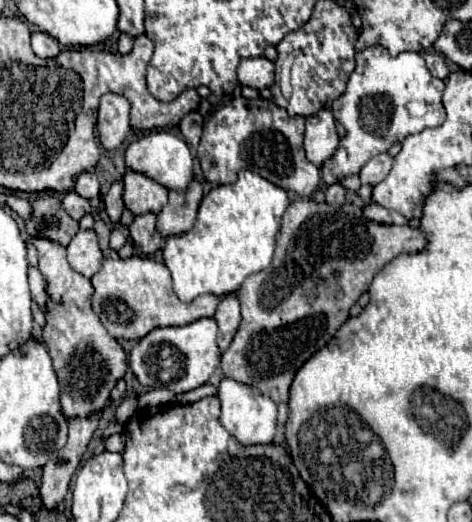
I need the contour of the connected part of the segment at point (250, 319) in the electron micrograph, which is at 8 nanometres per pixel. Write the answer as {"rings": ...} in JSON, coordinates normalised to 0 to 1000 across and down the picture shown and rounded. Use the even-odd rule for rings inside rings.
{"rings":[[[661,379],[623,383],[597,418],[576,506],[564,517],[525,529],[500,559],[513,586],[513,621],[487,667],[470,678],[475,720],[542,739],[581,770],[610,770],[614,736],[631,705],[708,648],[716,628],[742,609],[742,590],[771,559],[780,559],[792,529],[839,490],[894,483],[903,479],[903,467],[907,460],[886,437],[797,429],[750,391],[703,395],[691,387],[669,391]]]}

